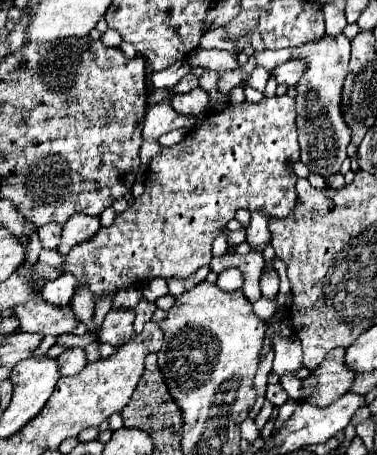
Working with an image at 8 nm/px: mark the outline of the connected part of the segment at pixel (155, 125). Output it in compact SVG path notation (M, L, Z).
M170 94L168 98L164 98L160 104L148 106L146 118L144 118L144 130L142 130L142 138L144 140L158 140L160 134L170 132L174 128L194 128L196 124L190 124L190 120L186 116L176 114L176 110L170 104L170 98L174 94Z

